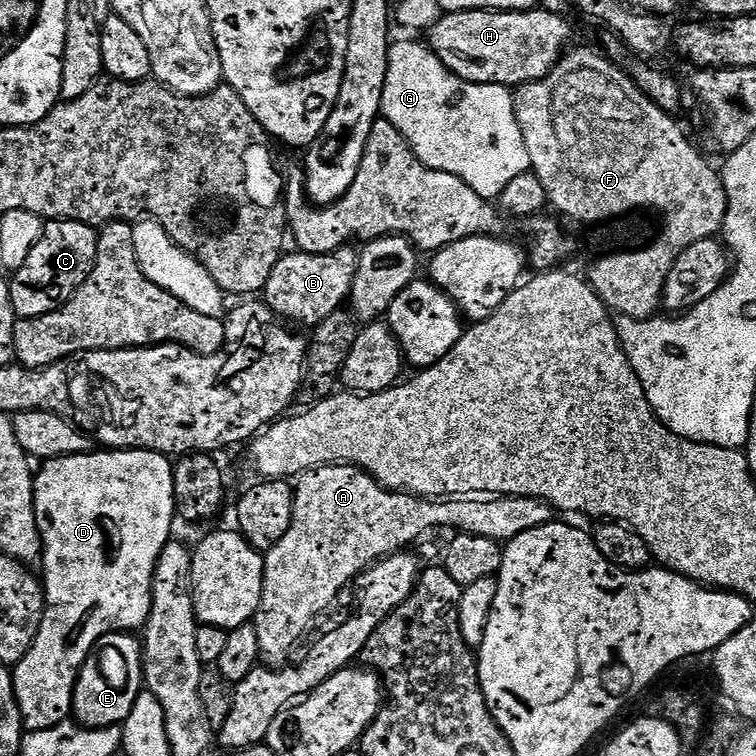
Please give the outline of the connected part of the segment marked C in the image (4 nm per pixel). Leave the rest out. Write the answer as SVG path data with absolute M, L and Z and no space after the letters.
M49 220L42 242L30 250L30 258L13 275L11 302L17 319L32 320L60 308L88 280L96 268L99 233L93 225L73 220Z

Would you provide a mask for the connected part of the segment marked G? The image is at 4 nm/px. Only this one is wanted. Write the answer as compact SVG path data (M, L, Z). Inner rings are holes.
M400 40L397 44L395 41L388 49L388 69L386 70L386 80L382 90L382 102L380 103L383 119L390 121L401 132L408 145L412 148L412 153L426 166L462 178L462 182L466 182L466 186L470 186L470 190L474 190L482 197L500 197L502 190L506 190L506 186L510 186L510 182L514 182L514 178L518 178L518 174L529 171L532 166L530 154L526 150L524 139L522 138L522 130L516 121L516 106L513 93L503 84L469 84L467 80L455 79L451 70L432 53L432 49L423 43L420 44L415 44L412 40Z

